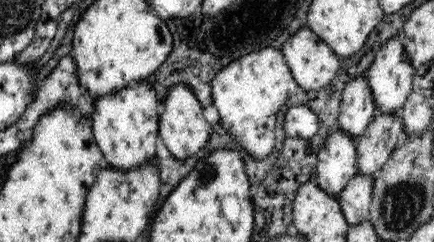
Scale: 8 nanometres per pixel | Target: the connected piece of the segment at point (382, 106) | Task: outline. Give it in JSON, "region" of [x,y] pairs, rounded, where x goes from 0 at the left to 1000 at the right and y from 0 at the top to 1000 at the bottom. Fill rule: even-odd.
{"region":[[[922,149],[899,161],[869,211],[864,244],[843,298],[843,331],[853,372],[857,372],[857,405],[862,405],[862,442],[866,442],[869,467],[917,471],[922,463],[949,376],[954,306],[954,281],[949,281],[945,240],[933,219]]]}

